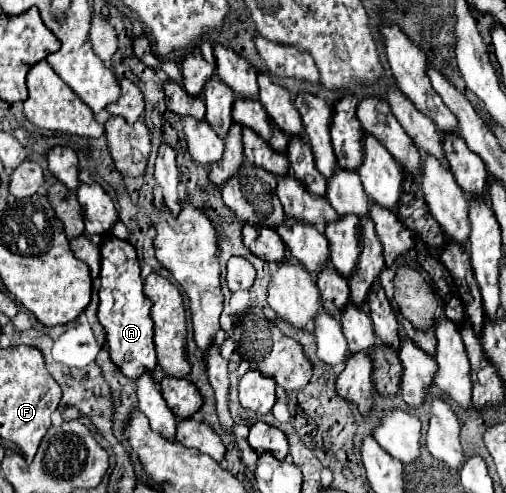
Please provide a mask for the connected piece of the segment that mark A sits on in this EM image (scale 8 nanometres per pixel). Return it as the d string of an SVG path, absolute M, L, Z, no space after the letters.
M106 235L100 243L100 305L98 305L98 321L106 331L106 341L110 347L110 357L124 369L124 375L136 379L142 367L156 367L156 353L152 343L152 319L150 319L150 301L142 293L142 277L140 265L136 257L136 249L114 235Z

